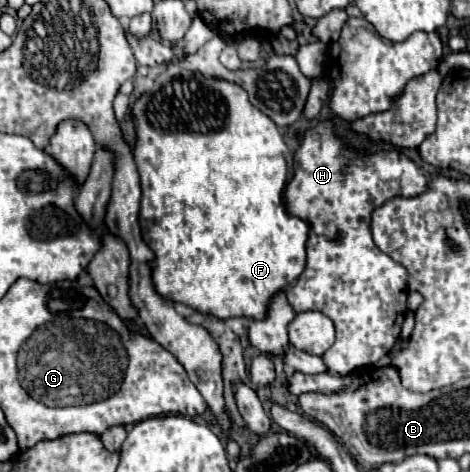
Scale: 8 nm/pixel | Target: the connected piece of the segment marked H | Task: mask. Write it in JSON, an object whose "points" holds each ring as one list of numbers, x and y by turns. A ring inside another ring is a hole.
{"points":[[320,121,302,135,302,143,294,153,294,177,286,185,286,209,288,213,304,219,310,225,310,235,306,243,306,269,298,277,298,283,286,291,288,303,296,313,320,311,328,315,336,325,336,343,322,355,328,365,328,373,346,375,354,369,376,363,386,355,396,339,400,337,400,327,406,313,406,269,384,255,372,241,370,215,374,209,384,205,394,197,416,197,428,189,430,177,398,149,366,153,348,147,342,137,338,137,334,121]]}

